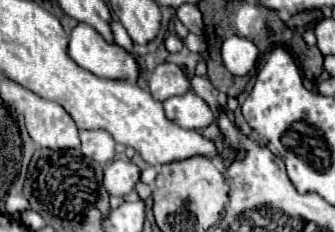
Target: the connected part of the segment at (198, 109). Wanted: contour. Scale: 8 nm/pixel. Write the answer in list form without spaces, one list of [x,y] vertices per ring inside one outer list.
[[[195,92],[167,98],[163,102],[163,108],[165,108],[165,116],[171,122],[175,122],[181,128],[189,128],[189,130],[205,128],[215,120],[207,102],[199,98]]]

